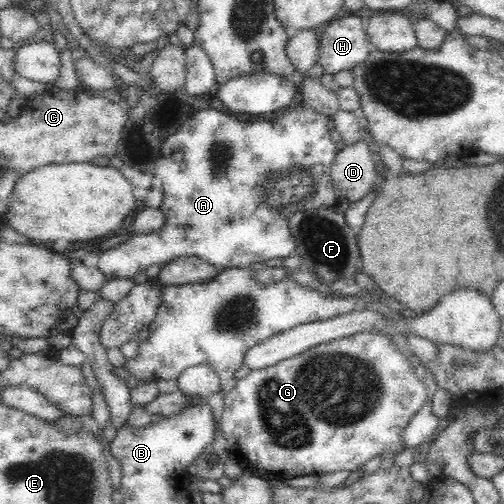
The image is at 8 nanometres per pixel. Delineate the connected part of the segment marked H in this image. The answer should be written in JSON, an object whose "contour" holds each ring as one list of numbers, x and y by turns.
{"contour":[[352,14,346,18,333,19,328,22,327,27,322,31,319,39,319,65,325,70,325,73,334,75,341,70,354,68,356,65,364,62,371,53,368,33,362,27,363,20]]}

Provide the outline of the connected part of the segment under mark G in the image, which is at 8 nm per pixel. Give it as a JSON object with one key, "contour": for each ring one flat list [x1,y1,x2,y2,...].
{"contour":[[358,332,352,336,344,336,338,340,317,344,300,355,292,356,280,361,272,367,250,371,245,377,235,381,234,388,223,396,224,406,219,418,219,429,227,441,226,455,236,459,240,466,248,473,258,474,263,479,282,478,289,479,294,476,317,475,338,471,352,471,371,458,382,456,386,453,399,453,408,448,403,441,404,428,408,421,417,414,422,405,427,402,427,388,415,373,411,362,400,352,394,341,384,335,384,332,371,333]]}

